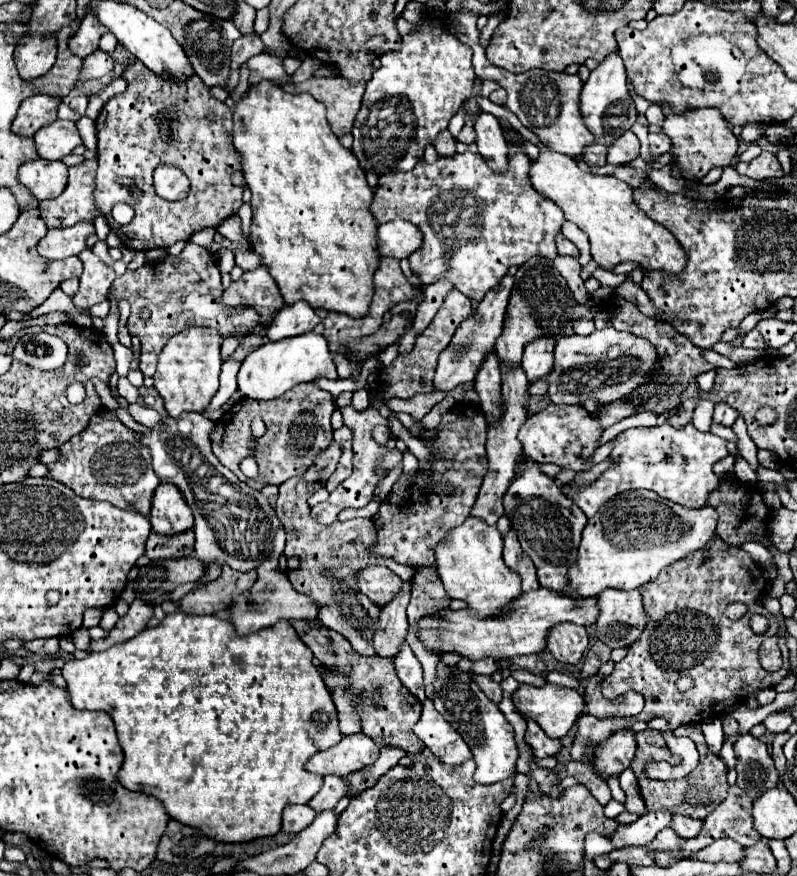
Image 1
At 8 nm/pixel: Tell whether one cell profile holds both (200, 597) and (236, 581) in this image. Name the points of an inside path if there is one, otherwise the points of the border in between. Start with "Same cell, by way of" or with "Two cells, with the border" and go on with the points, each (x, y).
Same cell, by way of (220, 594)

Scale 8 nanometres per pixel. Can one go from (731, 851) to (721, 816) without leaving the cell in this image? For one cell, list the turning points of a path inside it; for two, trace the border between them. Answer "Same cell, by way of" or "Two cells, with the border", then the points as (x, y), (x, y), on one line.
Two cells, with the border (692, 859), (697, 852), (700, 852), (709, 844), (721, 838), (730, 838), (745, 847)

